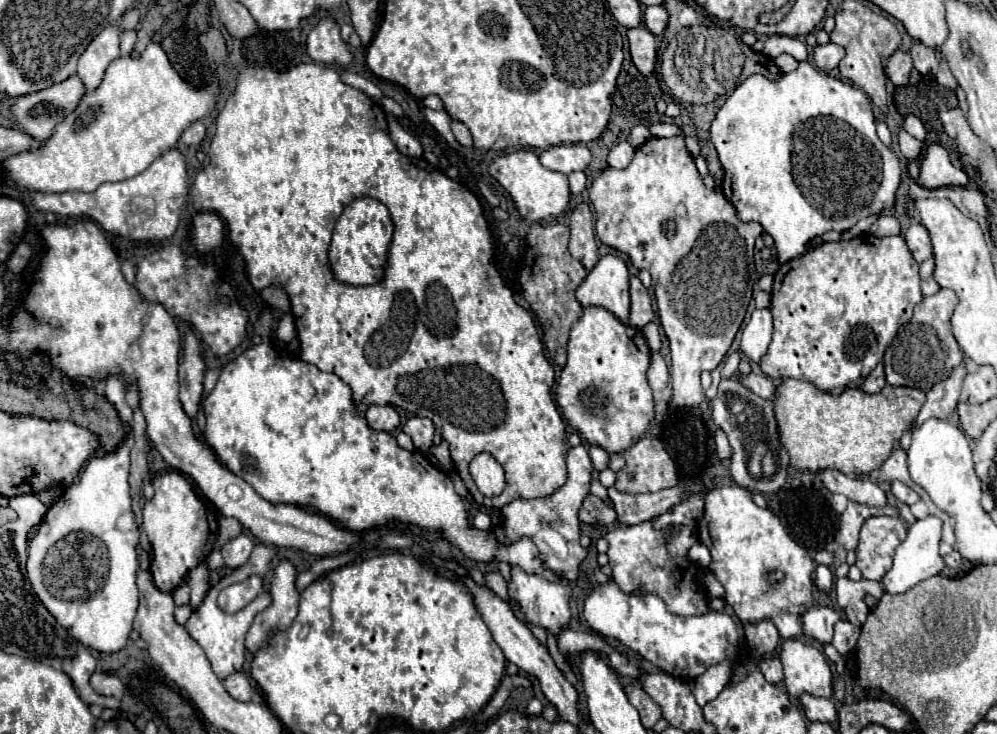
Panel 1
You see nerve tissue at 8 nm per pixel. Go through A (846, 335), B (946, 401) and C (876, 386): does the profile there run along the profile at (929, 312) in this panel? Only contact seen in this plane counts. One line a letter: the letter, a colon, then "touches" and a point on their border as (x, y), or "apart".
A: touches (900, 327)
B: touches (945, 377)
C: touches (884, 372)

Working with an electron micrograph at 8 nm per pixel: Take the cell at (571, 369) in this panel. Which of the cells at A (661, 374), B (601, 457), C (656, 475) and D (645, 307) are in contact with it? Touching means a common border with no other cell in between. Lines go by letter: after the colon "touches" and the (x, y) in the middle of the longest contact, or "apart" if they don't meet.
A: touches (646, 374)
B: touches (599, 446)
C: touches (633, 443)
D: touches (634, 326)

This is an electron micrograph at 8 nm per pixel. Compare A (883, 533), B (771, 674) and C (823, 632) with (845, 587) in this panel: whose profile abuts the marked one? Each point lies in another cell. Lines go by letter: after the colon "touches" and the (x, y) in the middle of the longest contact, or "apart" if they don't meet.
A: touches (870, 580)
B: apart
C: touches (843, 611)

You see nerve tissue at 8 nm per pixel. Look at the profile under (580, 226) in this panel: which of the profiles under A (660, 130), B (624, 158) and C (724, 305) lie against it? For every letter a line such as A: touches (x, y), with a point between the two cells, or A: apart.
A: apart
B: apart
C: touches (594, 229)

